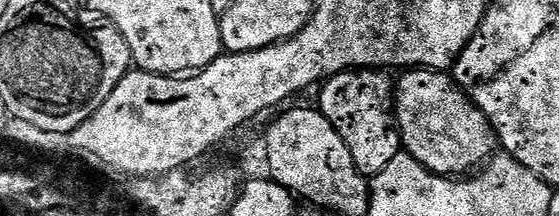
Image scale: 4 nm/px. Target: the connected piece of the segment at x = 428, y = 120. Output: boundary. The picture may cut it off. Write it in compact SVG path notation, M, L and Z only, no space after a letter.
M416 69L405 73L408 74L401 79L400 86L397 89L395 86L394 89L394 125L395 128L396 125L400 128L403 152L437 177L455 178L457 175L468 175L477 167L483 166L493 156L498 145L496 134L492 132L492 124L488 122L486 115L482 115L475 103L468 100L468 94L447 72Z

